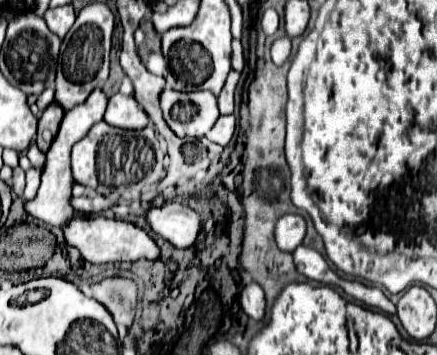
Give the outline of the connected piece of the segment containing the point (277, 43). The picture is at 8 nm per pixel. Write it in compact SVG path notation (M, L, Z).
M288 36L274 40L274 44L272 44L272 62L276 66L282 66L290 58L290 52L292 52L292 44L290 44Z

